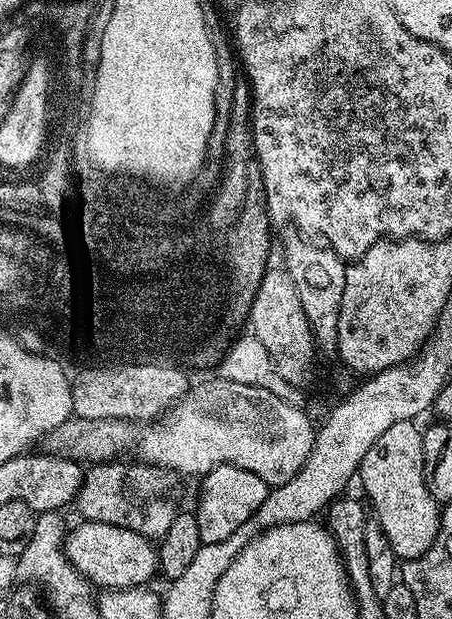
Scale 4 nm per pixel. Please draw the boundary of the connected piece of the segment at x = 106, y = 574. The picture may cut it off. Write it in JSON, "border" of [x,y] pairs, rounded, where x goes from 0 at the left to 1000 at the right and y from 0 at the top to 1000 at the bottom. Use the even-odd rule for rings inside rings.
{"border":[[[192,840],[148,858],[142,897],[184,934],[212,950],[285,953],[290,947],[325,948],[336,932],[347,932],[354,897],[338,871],[319,869],[305,859],[261,853],[252,847],[226,847]]]}

